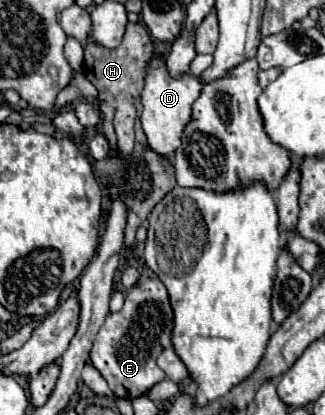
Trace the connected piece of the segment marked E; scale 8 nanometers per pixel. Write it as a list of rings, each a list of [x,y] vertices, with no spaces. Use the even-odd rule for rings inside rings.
[[[142,279],[134,285],[126,297],[124,307],[118,313],[110,313],[100,327],[94,347],[90,351],[92,365],[108,381],[110,389],[118,397],[134,399],[144,395],[152,385],[166,379],[162,369],[156,365],[162,349],[170,347],[170,335],[174,329],[174,315],[168,301],[168,291],[160,279]]]

